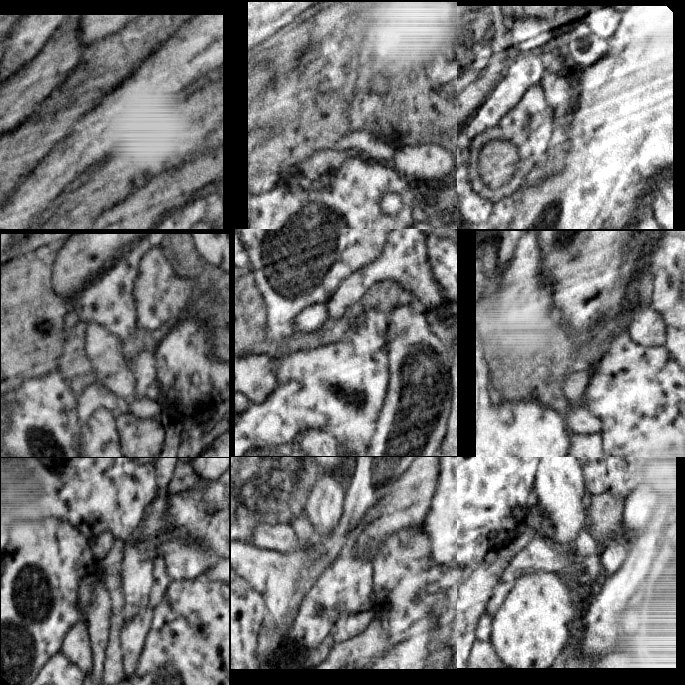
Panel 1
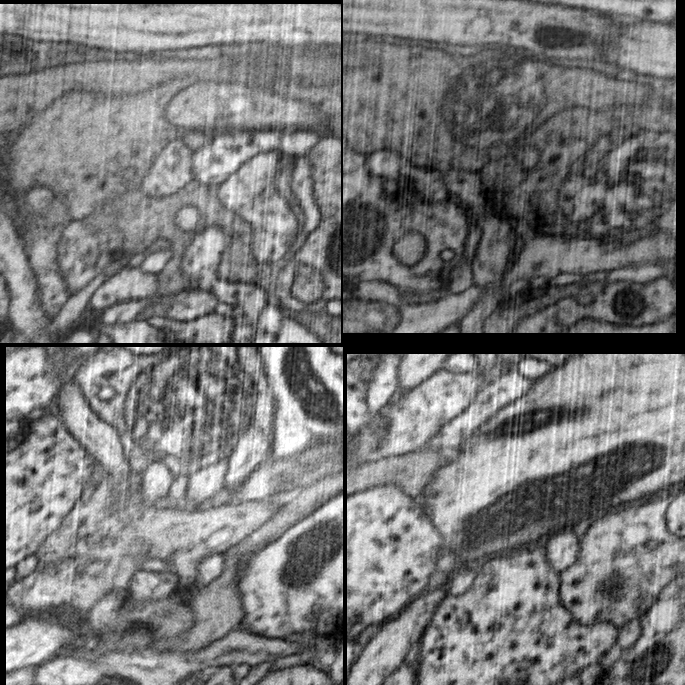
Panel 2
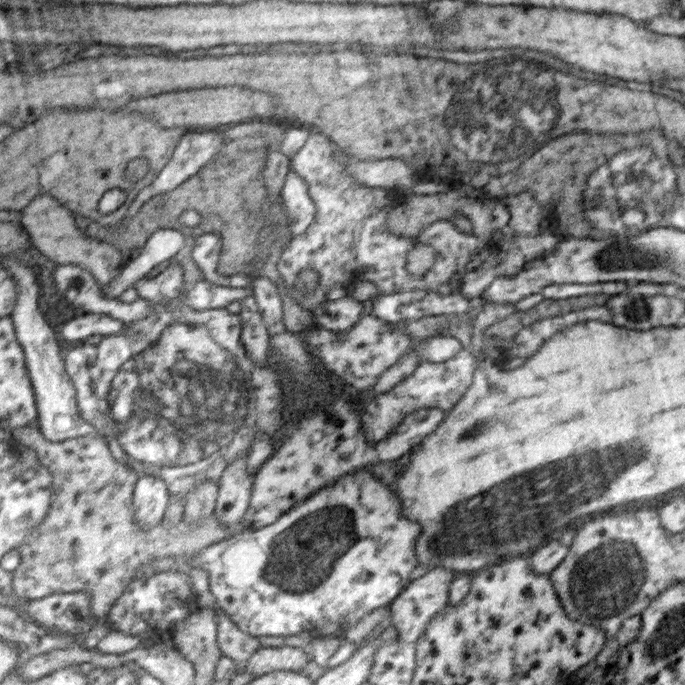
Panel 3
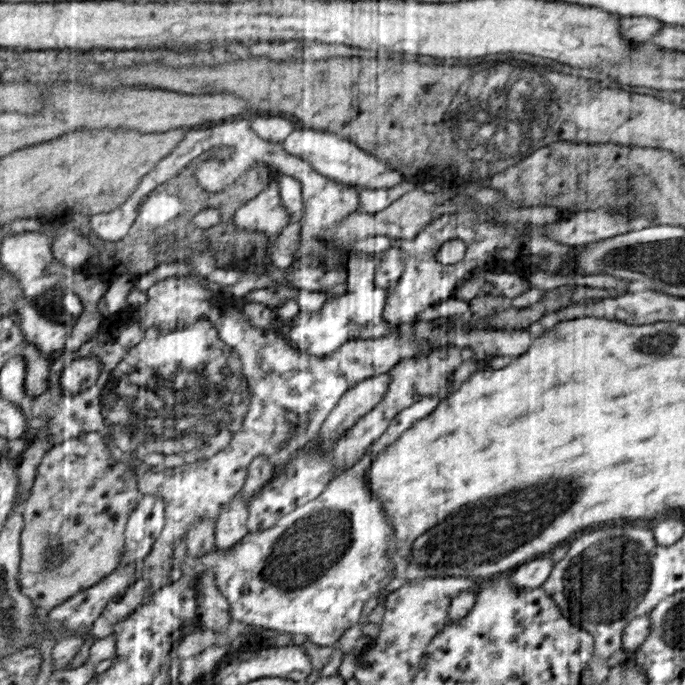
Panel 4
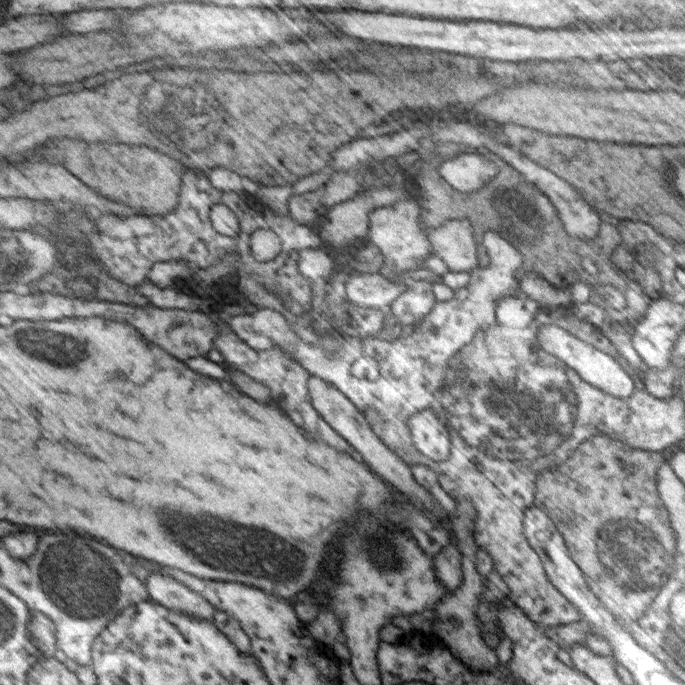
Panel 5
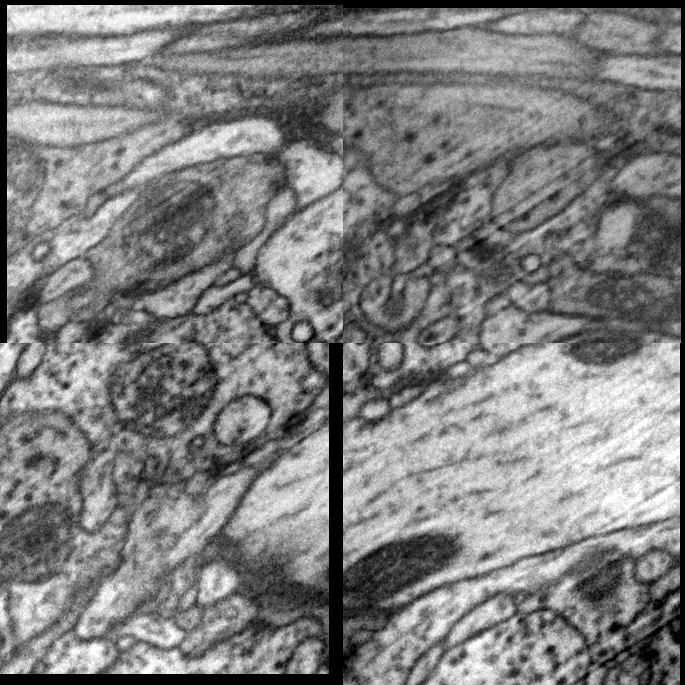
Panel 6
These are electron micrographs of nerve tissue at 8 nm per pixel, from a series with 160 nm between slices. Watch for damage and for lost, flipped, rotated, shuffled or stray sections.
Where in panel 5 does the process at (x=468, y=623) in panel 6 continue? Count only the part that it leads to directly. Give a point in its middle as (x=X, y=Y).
(x=170, y=592)

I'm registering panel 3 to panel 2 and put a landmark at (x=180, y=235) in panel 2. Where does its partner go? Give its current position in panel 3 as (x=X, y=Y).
(x=182, y=231)

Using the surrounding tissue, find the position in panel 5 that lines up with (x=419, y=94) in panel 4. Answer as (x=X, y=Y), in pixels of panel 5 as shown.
(x=265, y=94)

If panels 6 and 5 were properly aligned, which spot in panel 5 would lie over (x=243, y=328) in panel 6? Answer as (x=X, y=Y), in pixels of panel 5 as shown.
(x=448, y=324)

